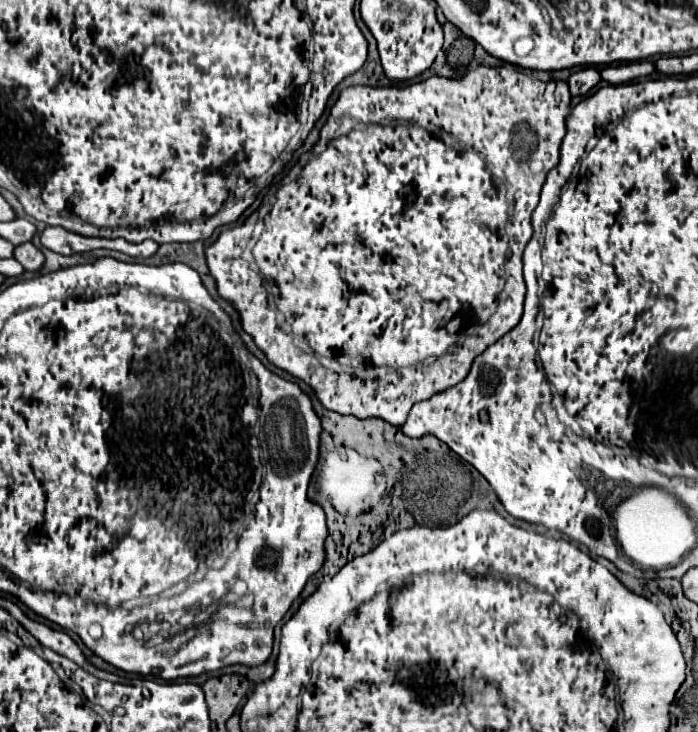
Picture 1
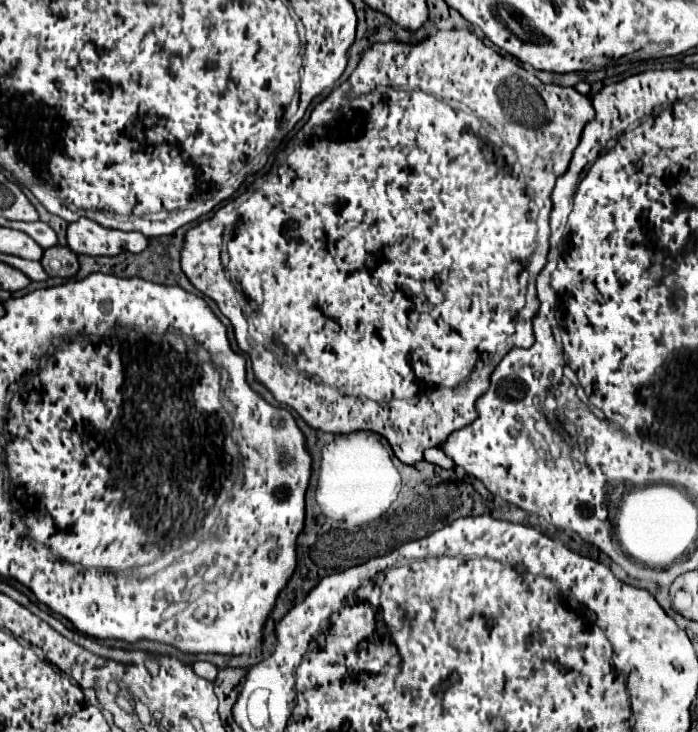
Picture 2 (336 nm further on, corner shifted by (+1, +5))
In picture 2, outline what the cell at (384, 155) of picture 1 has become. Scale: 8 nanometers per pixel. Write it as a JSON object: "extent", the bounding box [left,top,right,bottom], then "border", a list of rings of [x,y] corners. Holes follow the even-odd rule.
{"extent":[182,30,594,464],"border":[[[444,30],[444,32],[438,32],[438,34],[430,36],[428,40],[416,44],[416,46],[402,44],[402,42],[386,42],[386,44],[380,42],[380,44],[374,44],[372,48],[368,48],[368,50],[364,52],[364,56],[362,56],[358,68],[350,74],[350,78],[348,78],[344,84],[340,84],[326,100],[322,100],[322,102],[312,110],[310,120],[302,126],[302,130],[300,130],[298,136],[294,138],[296,144],[294,144],[292,152],[288,154],[288,160],[277,168],[276,174],[270,176],[270,178],[257,177],[247,188],[246,192],[230,200],[226,206],[222,206],[212,218],[200,222],[198,226],[194,226],[194,228],[190,228],[190,230],[186,232],[184,250],[182,250],[182,272],[188,276],[188,280],[194,284],[196,290],[200,290],[204,296],[216,300],[220,312],[222,312],[222,314],[232,322],[232,326],[234,326],[234,334],[236,334],[236,340],[238,340],[240,350],[244,350],[244,352],[250,354],[252,370],[254,370],[256,378],[274,394],[274,398],[276,398],[280,404],[292,406],[292,408],[302,416],[302,420],[304,420],[308,426],[318,428],[318,430],[324,430],[324,432],[332,432],[332,434],[336,434],[336,432],[338,432],[338,434],[350,434],[350,432],[356,432],[356,430],[376,432],[376,434],[384,436],[384,438],[390,442],[394,454],[396,454],[404,464],[414,464],[414,462],[422,460],[422,450],[426,450],[426,448],[430,448],[430,446],[438,446],[440,440],[444,440],[444,436],[448,436],[448,432],[454,432],[456,428],[462,428],[462,424],[470,424],[470,422],[476,418],[474,402],[476,402],[476,398],[480,396],[480,392],[484,392],[484,388],[488,388],[488,376],[492,374],[492,370],[495,369],[502,358],[512,350],[512,348],[530,348],[530,346],[534,344],[532,319],[540,306],[536,293],[536,278],[547,263],[547,254],[550,249],[549,219],[550,206],[552,206],[552,202],[550,202],[550,192],[552,192],[552,188],[554,188],[556,178],[566,172],[566,168],[568,168],[568,164],[570,164],[570,158],[572,158],[572,152],[574,152],[574,148],[578,146],[582,128],[584,128],[584,124],[586,124],[588,120],[592,120],[592,116],[594,116],[594,110],[592,110],[592,102],[590,102],[588,96],[578,94],[574,88],[564,88],[564,86],[556,86],[556,84],[542,84],[532,72],[528,72],[526,68],[518,66],[518,64],[512,62],[510,58],[504,58],[504,56],[498,54],[496,50],[488,48],[488,46],[486,46],[482,40],[478,40],[476,34],[472,34],[470,30]],[[226,250],[228,250],[228,254],[230,254],[230,264],[226,266],[228,272],[226,272],[225,268],[226,263],[222,261],[222,255],[226,255]]]}

